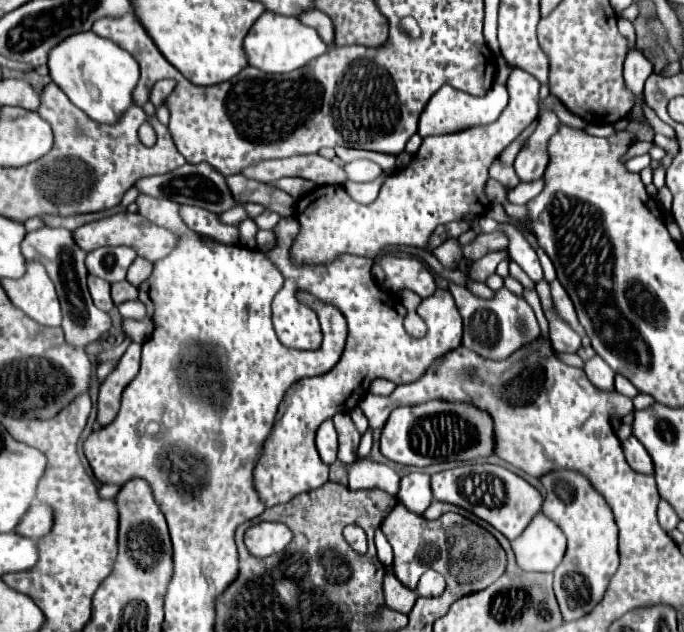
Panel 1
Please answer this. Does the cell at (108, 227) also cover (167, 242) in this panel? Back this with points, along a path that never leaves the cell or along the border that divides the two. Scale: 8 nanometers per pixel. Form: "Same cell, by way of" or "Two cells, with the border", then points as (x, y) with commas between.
Same cell, by way of (118, 230), (151, 238)

